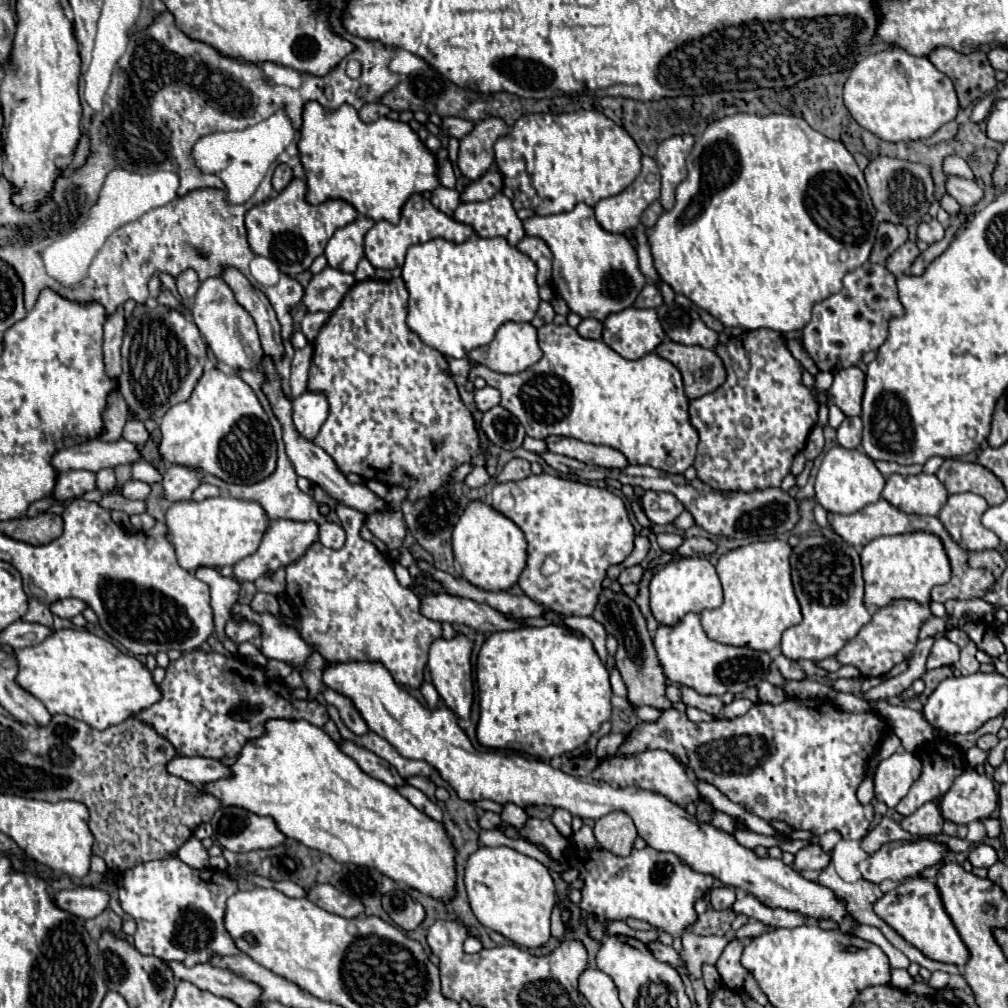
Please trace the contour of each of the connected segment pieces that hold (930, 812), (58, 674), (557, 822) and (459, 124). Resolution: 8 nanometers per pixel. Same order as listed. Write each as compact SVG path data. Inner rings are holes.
M926 802L914 814L902 818L902 828L912 836L920 836L920 838L938 836L942 832L942 826L944 826L944 820L934 802Z
M54 630L38 646L16 650L16 660L16 682L38 698L50 714L66 714L96 730L120 724L134 712L150 708L160 700L160 690L140 660L122 654L112 642L86 630Z
M556 808L554 814L550 816L550 820L560 830L560 834L564 834L566 838L570 838L570 834L572 834L572 830L570 830L570 822L572 822L570 812L566 812L564 808Z
M444 118L442 120L442 130L448 134L448 136L454 136L454 138L462 138L466 136L466 132L472 132L474 128L474 122L470 120L464 120L464 118Z

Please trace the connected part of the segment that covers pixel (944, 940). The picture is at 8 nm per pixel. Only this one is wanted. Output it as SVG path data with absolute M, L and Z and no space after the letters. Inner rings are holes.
M922 874L906 878L894 890L886 892L882 898L874 902L874 912L886 920L904 940L916 946L924 956L930 956L938 962L950 962L956 966L964 966L968 960L968 948L964 946L958 930L954 928L948 912L944 910L938 886L924 878Z

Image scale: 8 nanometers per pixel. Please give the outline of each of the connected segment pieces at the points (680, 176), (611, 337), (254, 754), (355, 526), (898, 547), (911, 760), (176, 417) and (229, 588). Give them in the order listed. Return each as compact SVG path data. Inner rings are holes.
M680 134L658 144L656 162L662 176L660 202L664 210L674 206L674 190L686 178L686 158L694 146L694 136Z
M628 308L604 320L602 340L628 360L638 360L658 348L666 332L658 320L656 310Z
M286 718L268 720L268 722L266 722L266 732L264 732L258 740L252 740L252 742L250 742L250 748L242 748L242 752L240 752L240 756L236 758L236 762L234 762L232 766L228 766L228 768L230 768L232 776L226 776L226 778L220 778L220 780L202 784L200 792L218 798L222 806L238 806L238 808L244 808L244 810L248 810L248 812L252 812L252 814L258 814L258 816L270 816L270 818L276 822L276 826L278 826L278 830L280 830L282 834L286 834L288 838L294 838L294 840L302 842L302 844L308 846L308 848L314 848L314 850L320 850L320 852L330 854L336 862L344 862L344 864L346 864L346 862L352 862L352 864L360 864L360 866L372 866L372 868L380 870L382 874L390 876L392 880L404 882L406 886L416 888L416 890L420 890L422 894L428 894L428 896L432 896L432 898L448 900L448 898L454 896L454 876L456 876L456 870L454 870L454 848L452 848L450 840L446 838L444 826L442 826L440 822L430 820L430 818L424 816L420 810L416 810L396 788L392 788L392 786L388 786L388 784L384 784L384 782L372 778L372 776L364 774L364 772L358 768L358 764L356 764L352 758L348 758L348 756L336 746L336 742L334 742L322 728L312 726L312 724L306 722L306 720L286 720Z
M336 502L336 514L346 532L346 544L340 550L332 550L314 542L302 560L286 566L286 594L292 600L294 616L298 620L302 638L316 646L316 650L326 660L378 660L392 674L394 682L408 688L420 688L424 680L424 666L428 660L430 644L442 636L442 624L428 620L418 612L420 598L410 590L400 586L392 566L386 556L360 536L360 528L366 520L364 512L358 512L342 502Z
M912 532L898 536L880 536L860 552L864 574L866 608L884 608L896 600L914 600L922 606L930 604L930 592L938 584L950 580L950 562L938 536L928 532Z
M892 754L890 758L882 760L876 768L874 798L886 804L888 808L896 808L896 804L906 796L920 772L922 764L914 754Z
M218 368L204 372L190 400L172 406L164 414L160 430L162 430L162 442L158 448L164 460L168 460L170 464L194 468L196 472L212 474L228 484L254 484L258 480L264 480L276 470L276 440L268 416L262 410L254 390L236 374L226 376Z
M198 568L196 578L200 578L202 582L206 582L210 586L216 632L218 632L218 636L224 636L224 624L230 618L230 606L238 600L240 584L234 578L220 576L216 568Z

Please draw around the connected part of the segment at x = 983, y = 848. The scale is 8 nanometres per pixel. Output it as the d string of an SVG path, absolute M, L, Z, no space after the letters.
M978 844L978 846L974 846L974 848L970 850L968 860L970 860L972 866L976 866L976 868L990 868L998 858L996 858L996 852L994 852L992 846L988 846L988 844Z

